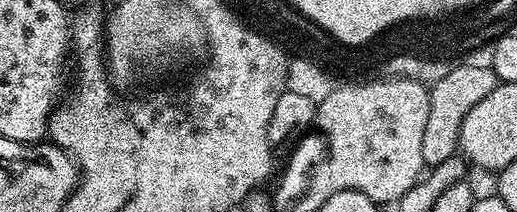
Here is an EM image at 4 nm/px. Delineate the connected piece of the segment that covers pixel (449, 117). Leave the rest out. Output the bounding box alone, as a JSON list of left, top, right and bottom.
[421,65,497,168]

